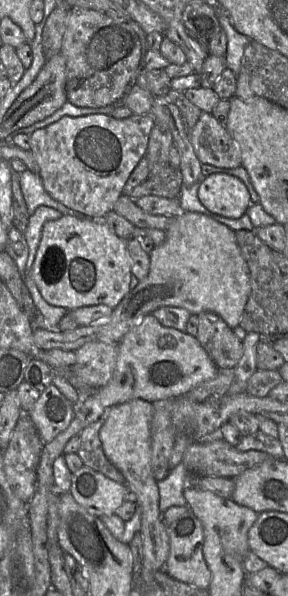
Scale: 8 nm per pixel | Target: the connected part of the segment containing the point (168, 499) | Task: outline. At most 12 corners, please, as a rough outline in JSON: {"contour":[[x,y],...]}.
{"contour":[[181,462],[157,481],[162,514],[187,506],[183,491],[194,473]]}

